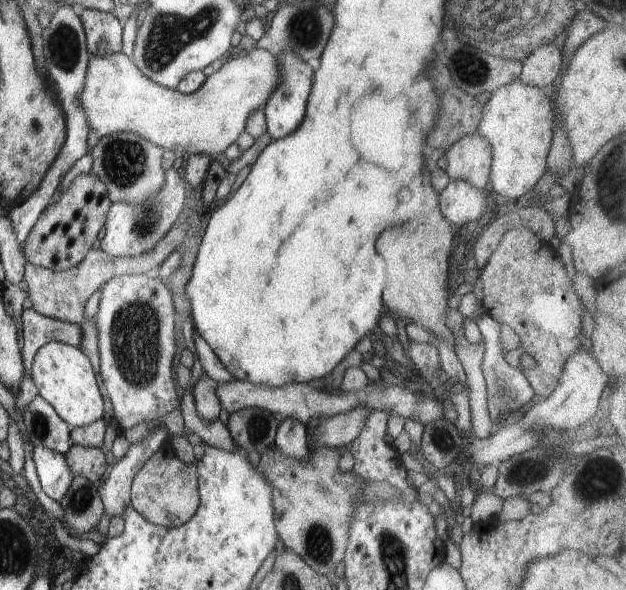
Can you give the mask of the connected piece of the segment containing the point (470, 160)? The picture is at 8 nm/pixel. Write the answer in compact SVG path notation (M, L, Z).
M477 133L465 134L445 151L445 174L450 180L461 180L481 190L489 179L491 148Z

